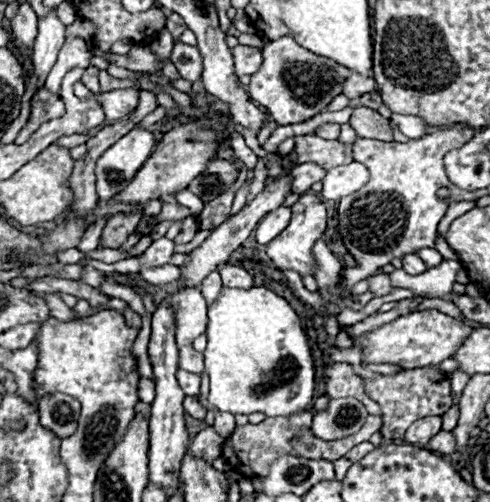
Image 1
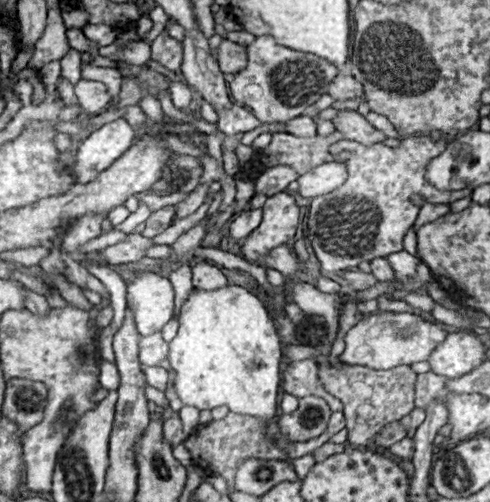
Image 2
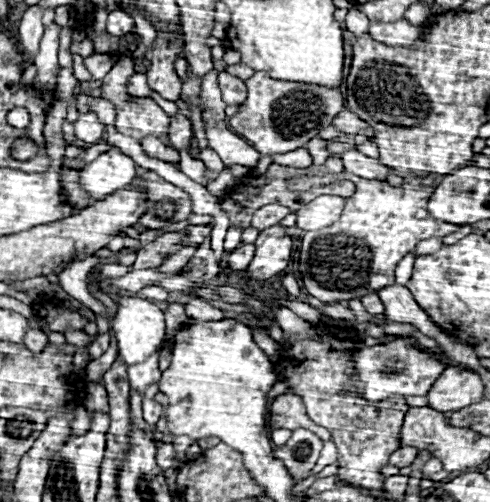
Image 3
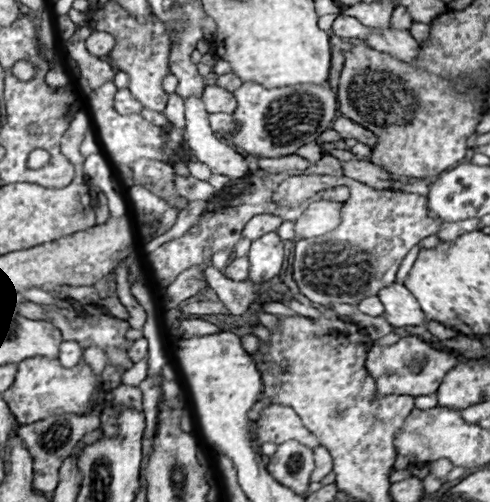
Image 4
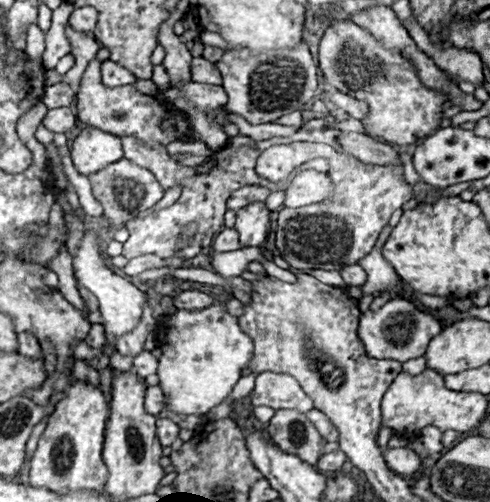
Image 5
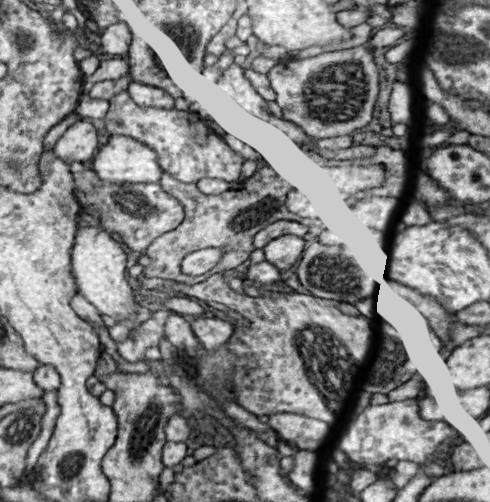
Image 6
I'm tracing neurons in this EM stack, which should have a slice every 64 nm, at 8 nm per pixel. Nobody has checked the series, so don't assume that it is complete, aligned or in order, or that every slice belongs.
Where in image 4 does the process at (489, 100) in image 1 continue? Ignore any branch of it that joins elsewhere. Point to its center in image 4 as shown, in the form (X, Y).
(422, 127)

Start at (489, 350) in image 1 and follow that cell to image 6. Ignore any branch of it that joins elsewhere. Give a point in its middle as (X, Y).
(478, 363)

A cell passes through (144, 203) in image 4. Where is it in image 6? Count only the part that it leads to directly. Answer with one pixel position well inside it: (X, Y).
(138, 212)

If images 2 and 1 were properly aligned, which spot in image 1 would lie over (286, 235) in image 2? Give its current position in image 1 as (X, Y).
(313, 236)

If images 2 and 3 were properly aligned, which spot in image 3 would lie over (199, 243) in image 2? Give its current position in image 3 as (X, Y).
(193, 275)

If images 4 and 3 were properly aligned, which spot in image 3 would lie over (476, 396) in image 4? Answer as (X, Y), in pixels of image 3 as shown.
(468, 398)

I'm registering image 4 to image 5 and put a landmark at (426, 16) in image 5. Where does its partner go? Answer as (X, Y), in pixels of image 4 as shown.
(452, 47)

